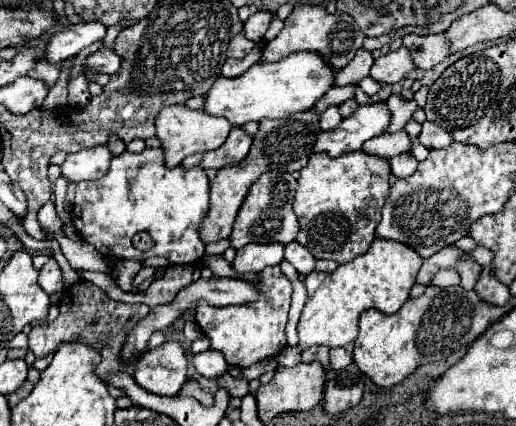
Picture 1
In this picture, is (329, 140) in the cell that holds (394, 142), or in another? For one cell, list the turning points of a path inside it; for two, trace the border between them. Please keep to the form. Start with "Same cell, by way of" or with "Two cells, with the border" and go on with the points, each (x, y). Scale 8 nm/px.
Two cells, with the border (361, 150), (362, 145), (366, 141), (372, 140), (374, 137), (380, 136), (383, 132), (386, 132)

